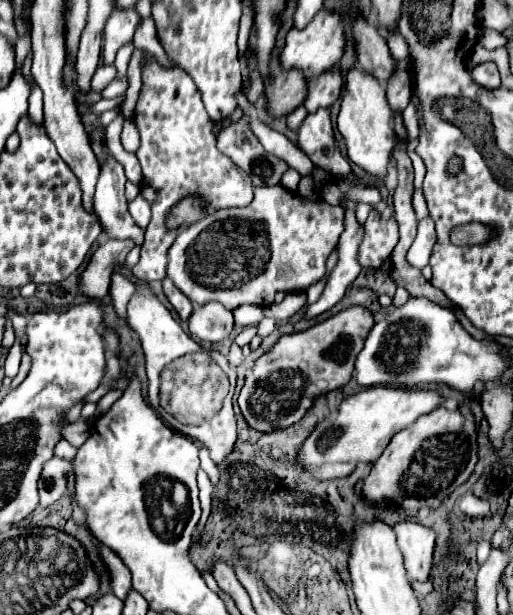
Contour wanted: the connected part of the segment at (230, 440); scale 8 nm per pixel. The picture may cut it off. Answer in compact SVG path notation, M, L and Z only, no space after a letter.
M222 407L216 415L216 423L204 423L198 427L180 429L190 439L200 441L212 455L216 465L222 465L236 443L236 419L232 407Z

